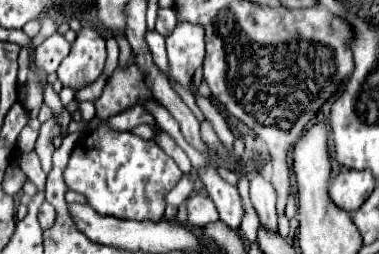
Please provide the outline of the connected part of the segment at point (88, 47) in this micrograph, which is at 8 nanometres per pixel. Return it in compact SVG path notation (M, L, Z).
M82 28L72 44L70 54L58 68L58 80L66 88L80 90L92 84L104 68L106 44L94 28Z

